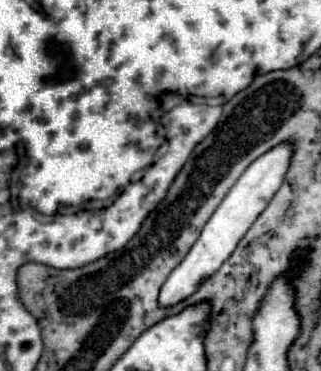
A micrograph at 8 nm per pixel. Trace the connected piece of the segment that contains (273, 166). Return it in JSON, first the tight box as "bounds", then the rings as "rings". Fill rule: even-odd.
{"bounds":[157,142,293,308],"rings":[[[281,142],[249,164],[249,168],[241,174],[241,178],[223,198],[223,202],[215,210],[215,214],[209,218],[201,236],[191,246],[191,250],[187,252],[183,262],[169,274],[169,278],[165,280],[165,286],[161,286],[159,300],[157,300],[157,304],[161,308],[175,306],[181,300],[185,300],[187,296],[191,296],[199,288],[199,284],[203,280],[207,280],[207,276],[215,274],[219,270],[219,266],[227,260],[227,256],[231,256],[231,252],[235,250],[239,240],[245,236],[245,232],[251,228],[251,224],[257,220],[257,216],[265,210],[265,206],[273,198],[273,194],[279,190],[279,186],[285,178],[285,172],[291,164],[291,156],[293,156],[293,144]]]}

